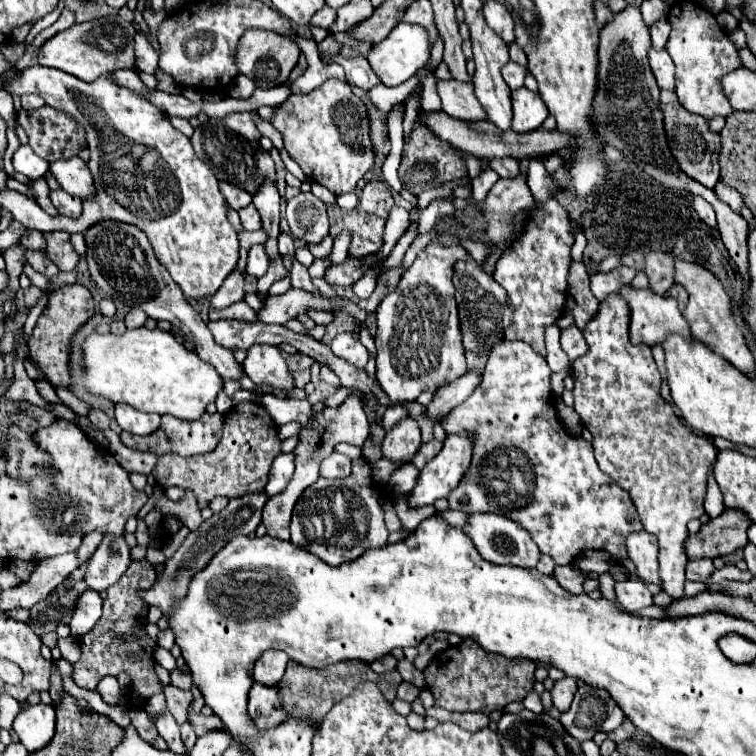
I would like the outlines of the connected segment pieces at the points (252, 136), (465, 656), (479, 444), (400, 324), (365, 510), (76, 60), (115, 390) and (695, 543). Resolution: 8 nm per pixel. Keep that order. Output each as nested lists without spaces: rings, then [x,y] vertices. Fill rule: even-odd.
[[[235,112],[235,114],[227,114],[225,118],[209,118],[205,124],[197,126],[191,136],[193,150],[201,160],[209,160],[207,166],[217,176],[217,180],[231,182],[247,190],[249,194],[257,194],[261,182],[265,180],[277,182],[275,164],[259,144],[261,134],[255,128],[253,116],[255,116],[253,112]]]
[[[465,638],[457,646],[449,646],[441,654],[433,656],[429,666],[423,670],[427,686],[435,692],[435,706],[451,712],[483,712],[491,714],[493,710],[503,712],[509,702],[521,702],[535,684],[533,660],[509,660],[501,654],[489,654],[477,646],[471,638]],[[449,650],[455,650],[449,656]]]
[[[503,340],[491,348],[483,380],[475,392],[441,422],[445,432],[465,434],[475,432],[475,448],[469,470],[457,488],[447,496],[449,508],[471,512],[495,512],[511,520],[519,520],[537,542],[543,554],[549,554],[555,564],[571,564],[577,554],[585,550],[605,550],[615,558],[625,560],[625,538],[631,532],[641,532],[637,508],[627,490],[617,486],[595,462],[593,448],[583,438],[573,438],[557,420],[549,386],[551,370],[541,354],[527,342]]]
[[[437,238],[417,256],[417,260],[407,268],[397,288],[387,294],[381,304],[377,306],[377,382],[387,392],[391,400],[405,400],[413,402],[423,390],[435,392],[437,388],[457,380],[467,372],[465,364],[465,350],[461,344],[461,330],[459,330],[459,316],[457,316],[457,302],[455,302],[455,288],[453,288],[453,264],[457,260],[467,258],[467,250],[459,244],[455,246],[441,246]]]
[[[353,460],[353,470],[347,478],[341,480],[325,480],[319,478],[313,486],[309,486],[295,504],[291,518],[291,544],[319,556],[329,566],[339,566],[343,562],[359,558],[369,548],[381,548],[387,544],[389,530],[383,522],[383,488],[373,480],[371,466],[365,460]]]
[[[111,14],[111,16],[83,22],[83,24],[73,24],[71,28],[55,34],[41,46],[37,54],[37,62],[41,66],[51,66],[71,76],[77,76],[83,82],[93,82],[103,72],[115,72],[119,68],[135,66],[133,36],[135,36],[135,28],[131,26],[131,22],[123,20],[119,14]]]
[[[145,326],[127,330],[121,336],[115,334],[97,334],[93,332],[85,344],[83,344],[83,364],[85,364],[85,384],[91,390],[91,394],[105,396],[113,404],[125,402],[137,410],[143,412],[157,412],[157,414],[171,414],[181,420],[197,420],[205,412],[209,402],[215,402],[219,390],[223,388],[223,378],[197,358],[195,352],[187,350],[183,344],[179,344],[171,332],[163,332],[159,328],[149,330]]]
[[[725,510],[721,516],[711,518],[701,530],[687,538],[685,554],[689,560],[717,558],[743,548],[747,540],[749,520],[737,510]]]

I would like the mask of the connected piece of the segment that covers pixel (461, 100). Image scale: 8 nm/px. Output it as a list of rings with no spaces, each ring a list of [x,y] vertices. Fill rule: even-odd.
[[[441,80],[437,82],[437,90],[443,102],[445,114],[465,120],[465,122],[485,120],[485,110],[477,100],[471,82],[457,82],[457,80],[443,82]]]

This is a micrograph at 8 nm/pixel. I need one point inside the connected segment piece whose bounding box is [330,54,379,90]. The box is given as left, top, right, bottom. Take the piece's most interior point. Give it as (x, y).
(359, 73)

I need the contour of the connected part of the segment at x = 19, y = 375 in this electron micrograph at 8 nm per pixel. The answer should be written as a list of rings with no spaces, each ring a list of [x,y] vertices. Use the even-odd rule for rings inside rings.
[[[15,356],[13,358],[13,368],[15,368],[15,382],[9,386],[9,390],[3,394],[3,398],[13,400],[13,402],[25,400],[25,402],[31,402],[31,404],[37,404],[37,406],[45,408],[45,400],[39,396],[39,392],[35,388],[35,382],[25,372],[23,358]]]

